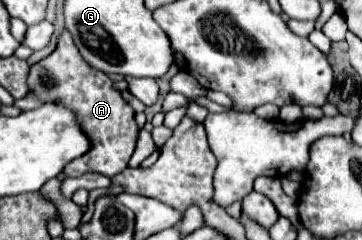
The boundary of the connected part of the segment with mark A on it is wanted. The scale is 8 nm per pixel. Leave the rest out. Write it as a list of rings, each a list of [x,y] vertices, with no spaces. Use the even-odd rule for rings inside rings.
[[[67,31],[59,35],[57,47],[49,57],[29,67],[27,87],[29,93],[35,95],[41,103],[55,103],[71,109],[75,113],[79,127],[83,129],[83,133],[91,143],[85,155],[65,165],[63,173],[67,177],[79,177],[87,171],[113,177],[129,165],[139,133],[135,123],[135,113],[129,107],[129,103],[121,97],[121,93],[115,89],[109,75],[91,69],[83,61],[83,57],[79,57],[79,51],[75,49],[75,43],[71,41],[71,35]]]

